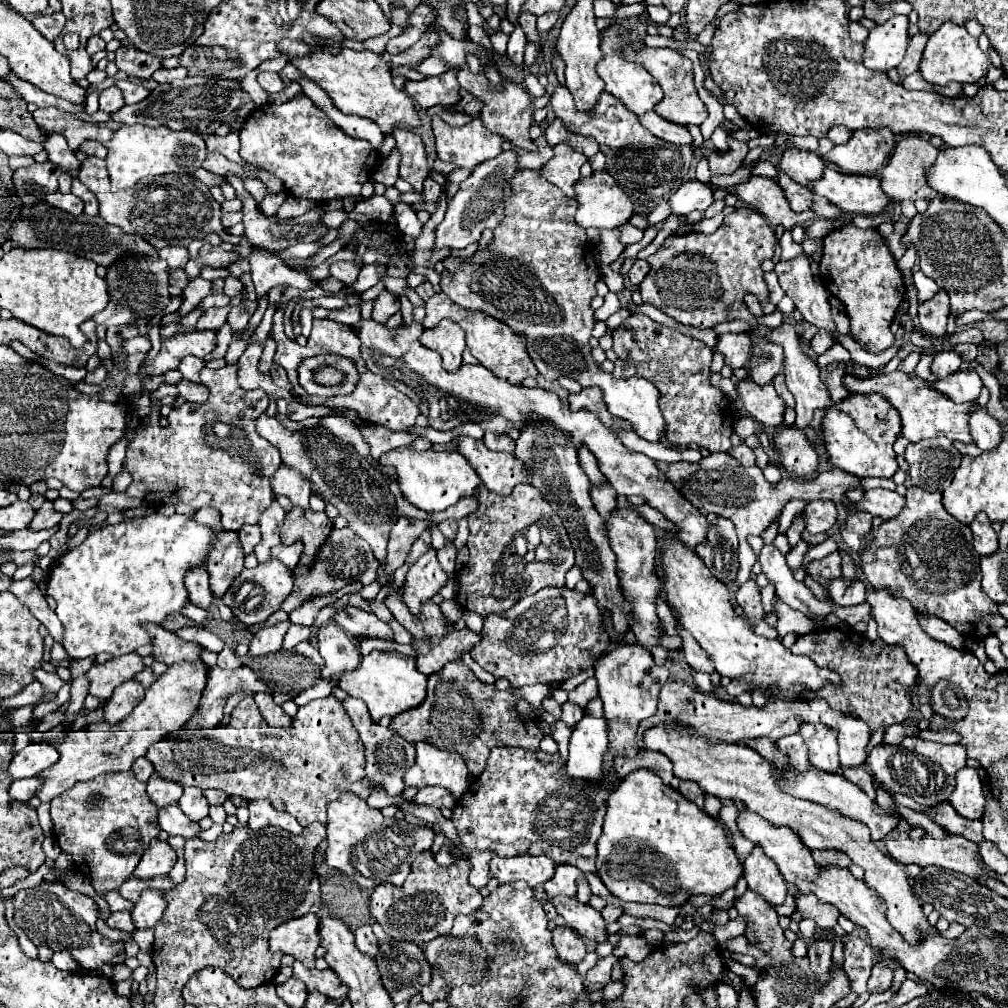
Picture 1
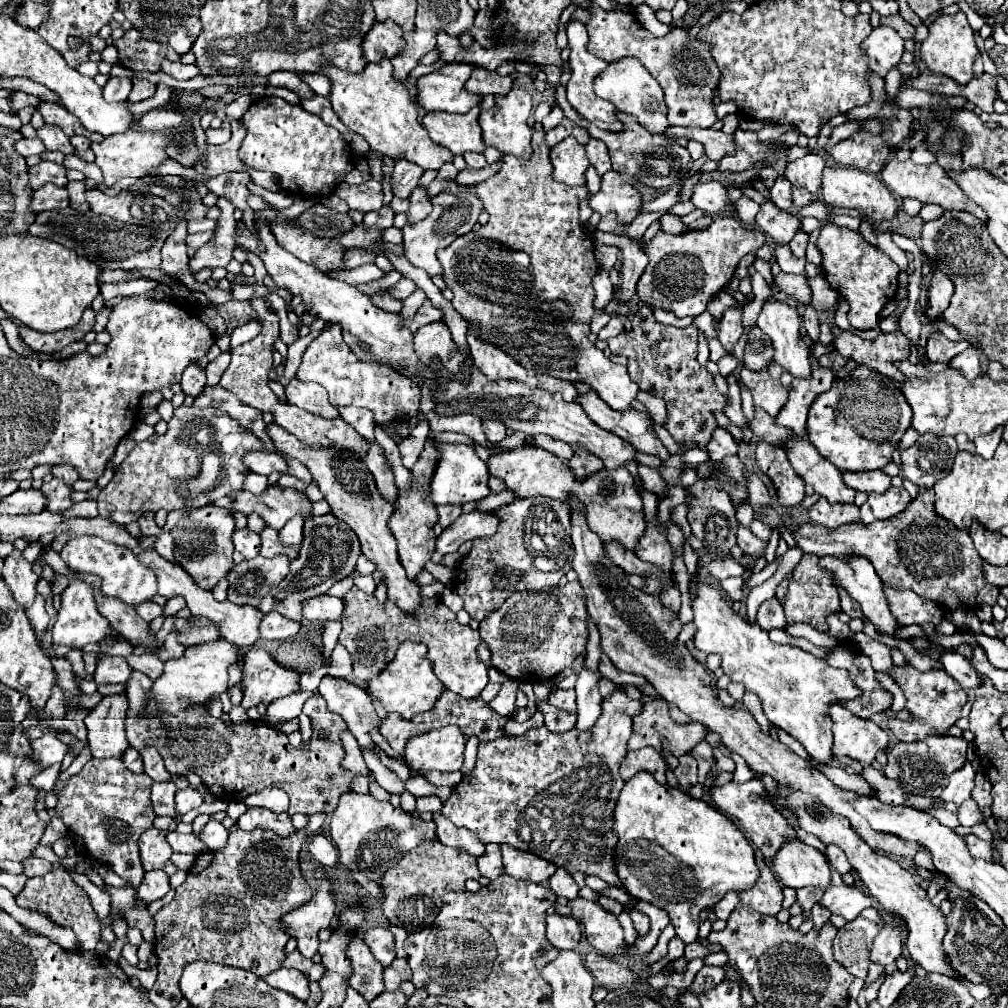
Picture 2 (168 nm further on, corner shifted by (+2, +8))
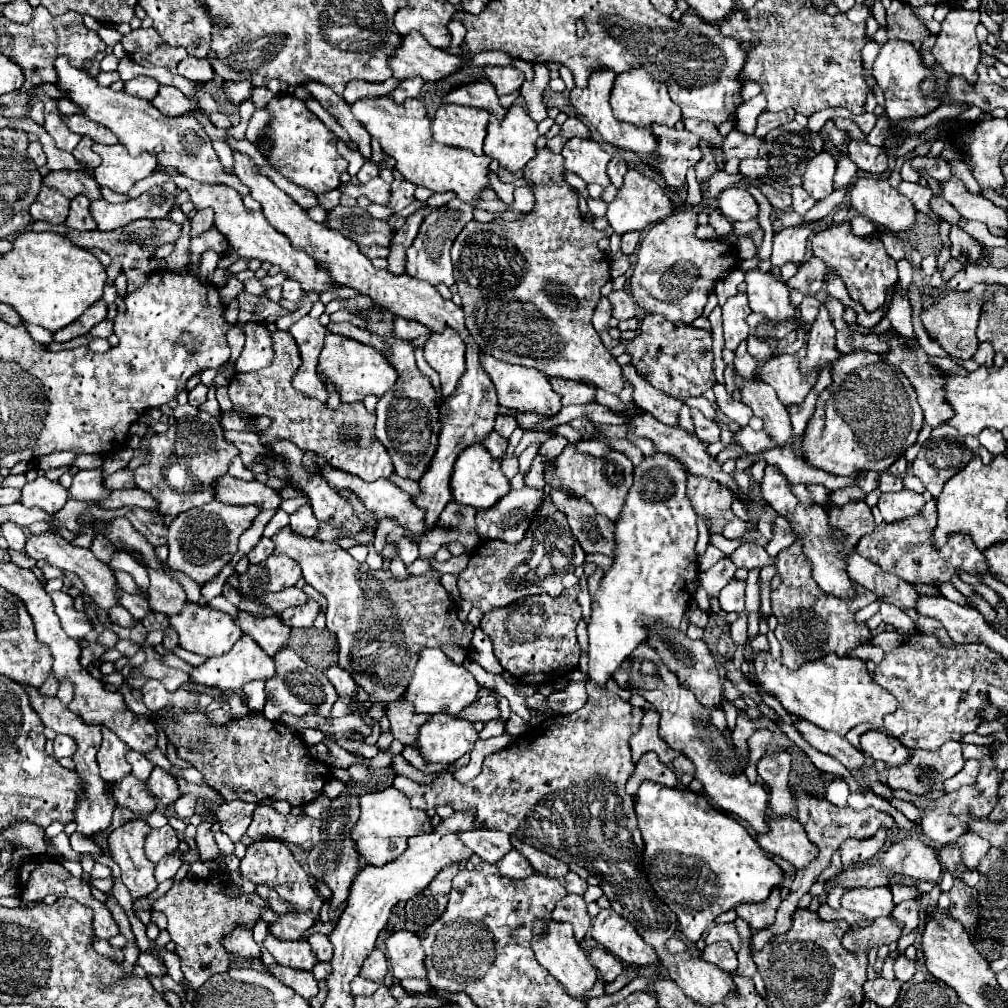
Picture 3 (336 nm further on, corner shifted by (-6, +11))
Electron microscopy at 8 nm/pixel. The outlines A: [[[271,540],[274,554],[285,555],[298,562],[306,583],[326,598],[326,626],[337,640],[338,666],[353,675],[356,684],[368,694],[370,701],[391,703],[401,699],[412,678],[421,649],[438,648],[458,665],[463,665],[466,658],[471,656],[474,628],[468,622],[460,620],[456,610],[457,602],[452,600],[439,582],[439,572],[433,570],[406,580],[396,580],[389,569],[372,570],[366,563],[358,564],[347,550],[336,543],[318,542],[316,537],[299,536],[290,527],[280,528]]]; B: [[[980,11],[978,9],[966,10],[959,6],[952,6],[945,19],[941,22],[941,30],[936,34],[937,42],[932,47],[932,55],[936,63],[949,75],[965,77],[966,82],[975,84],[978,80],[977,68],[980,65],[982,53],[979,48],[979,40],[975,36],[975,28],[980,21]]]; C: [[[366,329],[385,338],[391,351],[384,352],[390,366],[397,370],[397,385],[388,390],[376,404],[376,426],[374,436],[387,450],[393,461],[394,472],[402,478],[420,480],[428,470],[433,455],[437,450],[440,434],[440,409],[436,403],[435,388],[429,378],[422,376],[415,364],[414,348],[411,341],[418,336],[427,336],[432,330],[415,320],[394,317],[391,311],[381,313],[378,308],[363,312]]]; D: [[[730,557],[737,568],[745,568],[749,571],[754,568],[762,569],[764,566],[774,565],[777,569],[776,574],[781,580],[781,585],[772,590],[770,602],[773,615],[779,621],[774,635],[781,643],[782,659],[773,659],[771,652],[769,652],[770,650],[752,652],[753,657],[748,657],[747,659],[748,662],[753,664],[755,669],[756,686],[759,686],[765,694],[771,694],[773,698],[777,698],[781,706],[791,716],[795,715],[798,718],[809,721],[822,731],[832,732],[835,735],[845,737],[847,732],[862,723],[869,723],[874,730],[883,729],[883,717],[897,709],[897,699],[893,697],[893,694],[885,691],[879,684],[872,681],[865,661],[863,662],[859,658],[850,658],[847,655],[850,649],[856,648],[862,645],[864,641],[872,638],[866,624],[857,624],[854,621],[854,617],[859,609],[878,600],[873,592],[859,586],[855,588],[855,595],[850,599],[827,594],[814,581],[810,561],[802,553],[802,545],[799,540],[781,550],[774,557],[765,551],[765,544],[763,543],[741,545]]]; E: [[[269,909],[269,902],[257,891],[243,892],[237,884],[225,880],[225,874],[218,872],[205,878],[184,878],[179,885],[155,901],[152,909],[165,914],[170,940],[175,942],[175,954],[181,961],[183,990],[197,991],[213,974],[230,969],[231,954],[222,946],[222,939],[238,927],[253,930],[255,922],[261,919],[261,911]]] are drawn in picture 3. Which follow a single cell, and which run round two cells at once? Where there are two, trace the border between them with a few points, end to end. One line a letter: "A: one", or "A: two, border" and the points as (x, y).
A: one
B: one
C: two, border (394, 317), (393, 332), (397, 336), (410, 341)
D: two, border (847, 656), (829, 652), (814, 660), (805, 660), (792, 669), (785, 665), (782, 659)
E: one

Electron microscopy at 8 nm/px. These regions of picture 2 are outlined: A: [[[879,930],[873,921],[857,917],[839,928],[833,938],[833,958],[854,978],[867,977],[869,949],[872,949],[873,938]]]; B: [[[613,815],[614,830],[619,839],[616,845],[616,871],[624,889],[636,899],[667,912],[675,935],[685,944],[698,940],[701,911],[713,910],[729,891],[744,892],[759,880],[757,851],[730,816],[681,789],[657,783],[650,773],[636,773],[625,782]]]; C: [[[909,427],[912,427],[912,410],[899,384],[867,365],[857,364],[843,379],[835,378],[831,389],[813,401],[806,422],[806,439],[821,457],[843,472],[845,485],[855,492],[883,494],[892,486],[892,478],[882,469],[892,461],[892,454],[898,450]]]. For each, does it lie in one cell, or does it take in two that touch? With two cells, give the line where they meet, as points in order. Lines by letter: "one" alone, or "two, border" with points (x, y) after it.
A: one
B: one
C: two, border (881, 470), (862, 471), (843, 472)

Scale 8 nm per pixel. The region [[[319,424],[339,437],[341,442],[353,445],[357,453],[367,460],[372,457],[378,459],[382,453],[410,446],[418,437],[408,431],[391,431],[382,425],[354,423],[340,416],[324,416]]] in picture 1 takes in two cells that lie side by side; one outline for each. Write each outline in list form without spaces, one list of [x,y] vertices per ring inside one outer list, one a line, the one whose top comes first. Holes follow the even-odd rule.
[[[324,416],[320,418],[319,424],[331,431],[336,437],[339,437],[341,442],[353,445],[359,455],[370,460],[370,448],[365,438],[363,438],[359,423],[354,423],[340,416]]]
[[[359,423],[359,428],[369,445],[370,458],[374,457],[374,459],[378,459],[382,453],[388,453],[393,449],[410,446],[418,437],[408,431],[391,431],[382,425]]]

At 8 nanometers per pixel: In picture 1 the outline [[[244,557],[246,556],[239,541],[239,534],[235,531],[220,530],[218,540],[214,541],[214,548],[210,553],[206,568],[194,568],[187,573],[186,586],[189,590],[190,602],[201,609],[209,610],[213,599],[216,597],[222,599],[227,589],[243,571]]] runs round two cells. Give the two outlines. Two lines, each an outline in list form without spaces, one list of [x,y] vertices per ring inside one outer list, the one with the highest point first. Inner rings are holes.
[[[220,530],[205,568],[209,575],[211,591],[217,598],[222,599],[243,571],[244,557],[246,556],[239,541],[239,534],[235,531]]]
[[[191,569],[191,572],[187,573],[186,586],[187,590],[189,590],[190,602],[201,609],[209,610],[216,595],[211,591],[206,569]]]

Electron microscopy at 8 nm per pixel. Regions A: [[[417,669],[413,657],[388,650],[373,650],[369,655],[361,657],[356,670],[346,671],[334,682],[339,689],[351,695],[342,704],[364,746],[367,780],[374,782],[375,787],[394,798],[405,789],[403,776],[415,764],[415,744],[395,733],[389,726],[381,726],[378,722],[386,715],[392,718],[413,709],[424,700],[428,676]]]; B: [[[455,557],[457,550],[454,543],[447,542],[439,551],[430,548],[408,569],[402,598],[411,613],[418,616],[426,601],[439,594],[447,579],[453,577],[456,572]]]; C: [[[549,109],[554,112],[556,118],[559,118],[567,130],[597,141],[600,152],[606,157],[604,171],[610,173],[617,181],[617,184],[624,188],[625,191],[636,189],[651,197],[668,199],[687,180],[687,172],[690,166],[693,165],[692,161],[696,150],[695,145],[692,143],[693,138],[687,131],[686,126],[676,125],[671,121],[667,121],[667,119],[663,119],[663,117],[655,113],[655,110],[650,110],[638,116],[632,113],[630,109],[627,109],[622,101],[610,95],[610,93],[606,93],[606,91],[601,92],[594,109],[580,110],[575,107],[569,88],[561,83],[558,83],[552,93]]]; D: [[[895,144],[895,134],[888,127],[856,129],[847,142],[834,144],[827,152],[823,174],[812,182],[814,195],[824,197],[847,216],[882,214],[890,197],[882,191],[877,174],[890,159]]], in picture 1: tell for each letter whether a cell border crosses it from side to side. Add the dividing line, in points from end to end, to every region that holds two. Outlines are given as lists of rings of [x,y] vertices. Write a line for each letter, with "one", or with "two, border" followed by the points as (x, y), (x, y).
A: two, border (350, 697), (353, 696), (361, 699), (368, 709), (369, 716), (377, 722)
B: two, border (436, 551), (435, 555), (438, 565), (449, 578)
C: two, border (638, 116), (638, 120), (660, 138), (677, 144), (691, 142)
D: two, border (827, 164), (833, 164), (842, 172), (874, 173), (876, 175)

